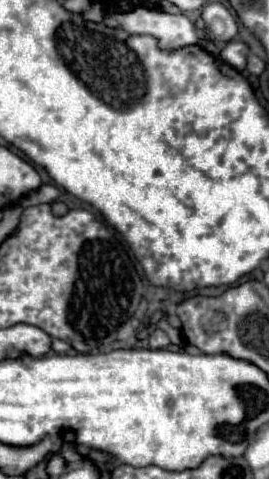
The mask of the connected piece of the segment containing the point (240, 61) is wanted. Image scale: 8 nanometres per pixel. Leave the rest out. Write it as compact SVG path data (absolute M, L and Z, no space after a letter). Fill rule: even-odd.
M230 41L222 49L220 59L226 61L226 63L230 63L238 71L244 71L244 67L246 67L246 55L248 55L248 47L242 41Z

